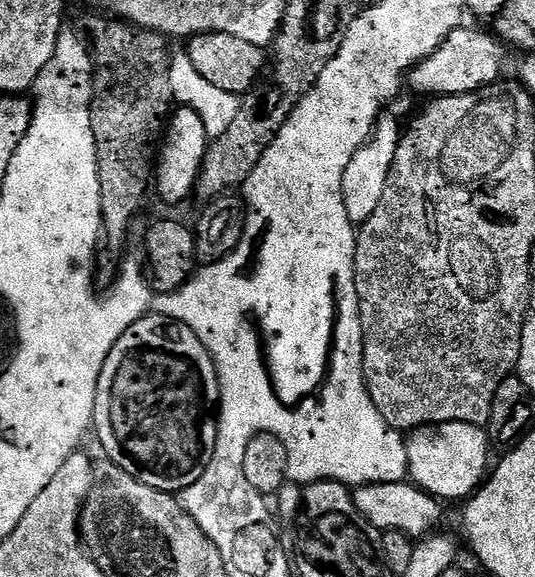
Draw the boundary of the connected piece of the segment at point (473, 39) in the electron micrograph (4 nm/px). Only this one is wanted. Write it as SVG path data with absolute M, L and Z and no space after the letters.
M468 25L456 27L428 59L418 63L407 76L408 86L413 86L425 97L442 95L466 95L472 91L488 89L498 82L505 67L505 51L502 40L496 34L472 31Z

